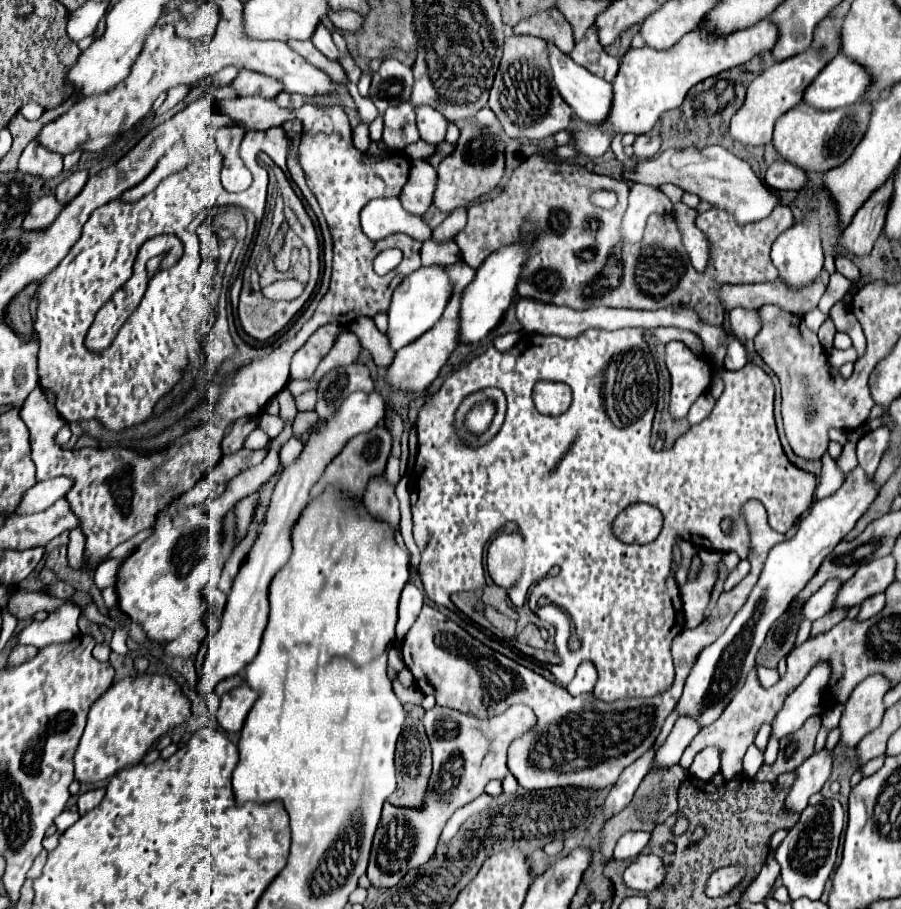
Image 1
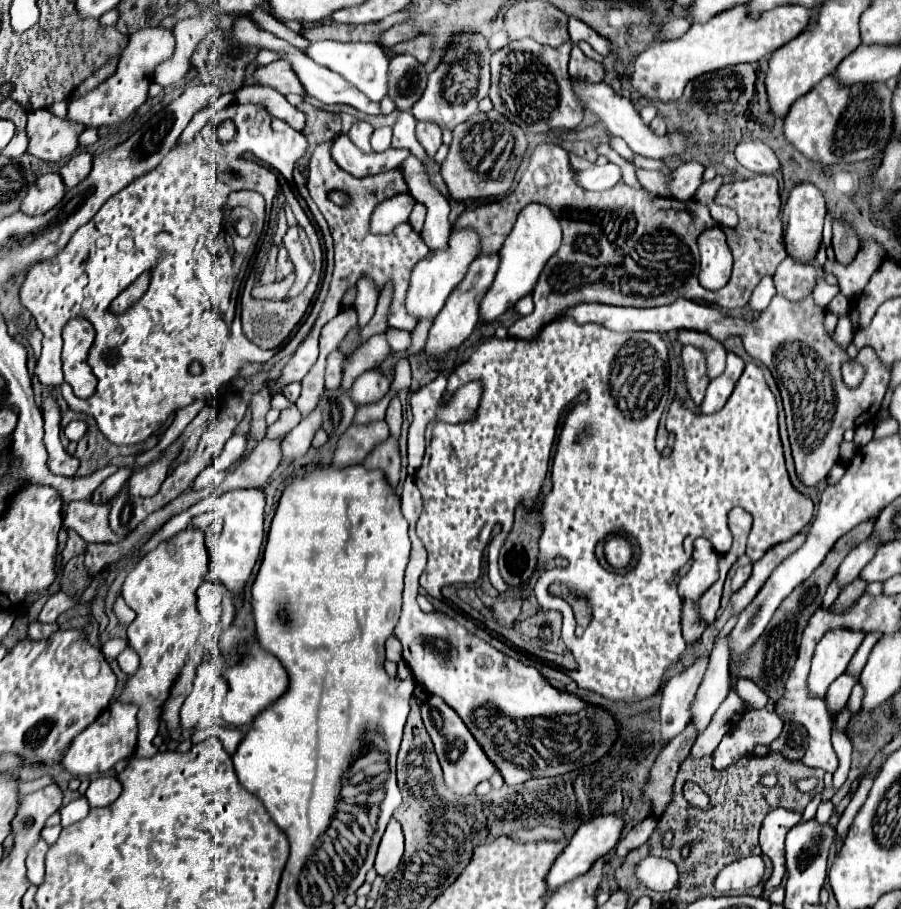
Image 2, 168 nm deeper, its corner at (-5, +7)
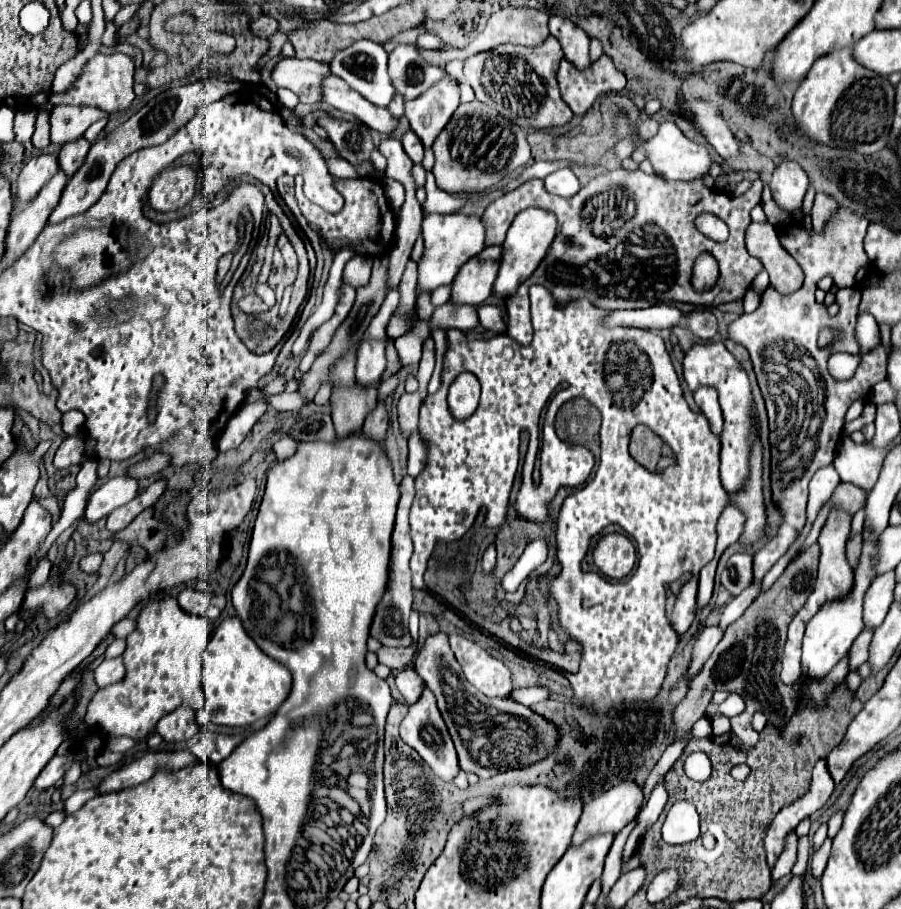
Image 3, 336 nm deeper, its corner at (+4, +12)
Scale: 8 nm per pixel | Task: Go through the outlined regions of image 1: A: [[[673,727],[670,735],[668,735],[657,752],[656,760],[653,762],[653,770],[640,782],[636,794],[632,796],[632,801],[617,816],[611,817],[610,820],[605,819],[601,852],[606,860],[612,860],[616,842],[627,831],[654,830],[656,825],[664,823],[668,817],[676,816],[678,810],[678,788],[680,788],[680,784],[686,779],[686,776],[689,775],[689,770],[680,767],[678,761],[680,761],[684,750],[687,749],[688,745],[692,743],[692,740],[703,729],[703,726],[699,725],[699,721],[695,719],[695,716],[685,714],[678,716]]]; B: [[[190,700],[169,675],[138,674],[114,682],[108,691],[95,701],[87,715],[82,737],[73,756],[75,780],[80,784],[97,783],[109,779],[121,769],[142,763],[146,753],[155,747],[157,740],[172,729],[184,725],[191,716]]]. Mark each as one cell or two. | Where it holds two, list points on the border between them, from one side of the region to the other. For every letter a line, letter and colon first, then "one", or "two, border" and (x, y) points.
A: two, border (677, 764), (665, 767), (653, 769)
B: one

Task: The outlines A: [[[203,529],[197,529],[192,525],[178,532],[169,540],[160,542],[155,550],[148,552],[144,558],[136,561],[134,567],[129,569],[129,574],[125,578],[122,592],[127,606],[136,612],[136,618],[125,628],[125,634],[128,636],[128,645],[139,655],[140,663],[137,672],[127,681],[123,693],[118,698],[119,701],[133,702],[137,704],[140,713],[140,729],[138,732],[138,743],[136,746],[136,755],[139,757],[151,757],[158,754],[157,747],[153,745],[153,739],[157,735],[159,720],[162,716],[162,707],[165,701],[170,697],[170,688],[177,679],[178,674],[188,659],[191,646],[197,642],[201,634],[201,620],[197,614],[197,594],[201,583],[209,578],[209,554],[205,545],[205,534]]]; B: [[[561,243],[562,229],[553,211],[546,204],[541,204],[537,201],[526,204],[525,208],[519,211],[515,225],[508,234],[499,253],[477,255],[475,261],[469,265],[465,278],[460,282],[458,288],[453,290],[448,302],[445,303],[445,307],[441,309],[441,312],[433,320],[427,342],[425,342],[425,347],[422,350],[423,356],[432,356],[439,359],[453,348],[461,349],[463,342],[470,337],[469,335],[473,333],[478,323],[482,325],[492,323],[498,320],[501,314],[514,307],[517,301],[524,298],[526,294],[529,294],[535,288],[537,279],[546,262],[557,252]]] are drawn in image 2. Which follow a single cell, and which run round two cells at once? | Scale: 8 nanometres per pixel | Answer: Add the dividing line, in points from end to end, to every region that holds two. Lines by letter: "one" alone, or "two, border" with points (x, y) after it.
A: one
B: two, border (498, 254), (499, 261), (494, 278), (478, 304), (478, 322)

